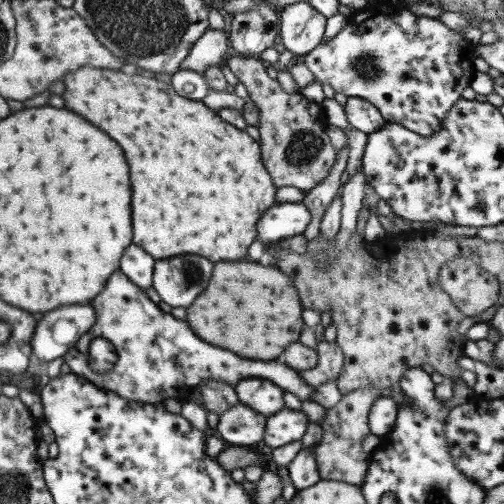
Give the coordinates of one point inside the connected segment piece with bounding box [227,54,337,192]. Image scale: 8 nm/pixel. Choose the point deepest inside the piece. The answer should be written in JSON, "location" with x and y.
{"location":[296,150]}

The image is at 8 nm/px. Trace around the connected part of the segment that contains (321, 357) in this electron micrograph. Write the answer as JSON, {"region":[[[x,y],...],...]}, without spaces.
{"region":[[[320,341],[317,344],[318,362],[314,368],[299,372],[298,375],[306,384],[317,388],[330,381],[337,381],[343,367],[343,352],[334,341]]]}

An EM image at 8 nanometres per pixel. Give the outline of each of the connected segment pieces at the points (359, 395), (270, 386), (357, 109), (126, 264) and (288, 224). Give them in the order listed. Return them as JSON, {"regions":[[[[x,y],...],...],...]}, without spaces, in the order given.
{"regions":[[[[358,388],[342,395],[340,401],[330,409],[320,423],[323,437],[314,447],[318,472],[324,480],[338,480],[361,486],[369,469],[370,454],[363,451],[364,437],[370,434],[369,412],[373,402],[380,397],[378,388]]],[[[266,378],[247,379],[233,387],[241,404],[265,417],[272,416],[285,407],[283,390]]],[[[360,97],[347,98],[345,113],[350,126],[367,135],[376,133],[386,123],[385,118],[374,105]]],[[[130,244],[120,260],[120,270],[126,274],[128,280],[146,290],[153,286],[155,262],[155,259],[140,246]]],[[[276,203],[263,212],[258,220],[257,240],[265,246],[278,241],[290,240],[292,237],[304,234],[305,228],[312,222],[308,207],[302,203]]]]}

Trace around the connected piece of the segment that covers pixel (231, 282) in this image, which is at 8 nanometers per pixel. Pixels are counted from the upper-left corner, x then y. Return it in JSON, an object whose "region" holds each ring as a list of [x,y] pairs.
{"region":[[[218,262],[214,264],[214,274],[206,290],[187,308],[186,322],[204,342],[212,346],[226,348],[238,356],[252,360],[271,361],[281,359],[288,344],[298,340],[305,325],[302,318],[303,306],[299,292],[290,276],[282,273],[278,267],[267,262]]]}

